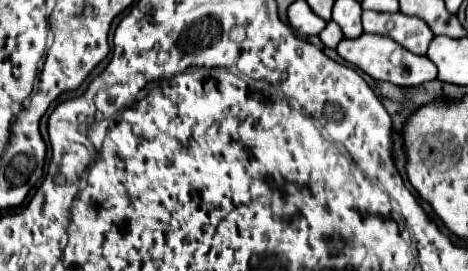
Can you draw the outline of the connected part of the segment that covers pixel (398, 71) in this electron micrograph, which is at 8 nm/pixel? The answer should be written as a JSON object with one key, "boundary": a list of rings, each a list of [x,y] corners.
{"boundary":[[[361,34],[359,38],[343,38],[337,46],[337,52],[343,60],[355,64],[371,78],[385,80],[397,86],[419,86],[423,82],[437,78],[437,66],[429,58],[409,52],[403,46],[399,46],[395,40],[381,34]]]}

